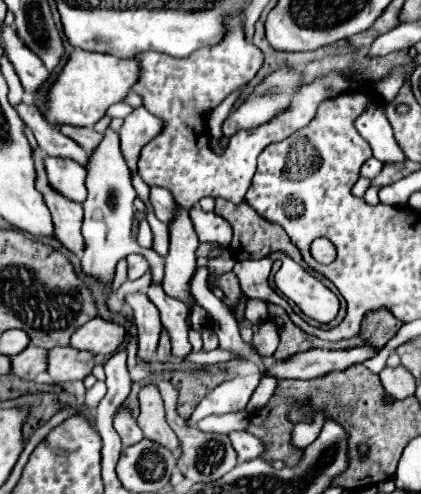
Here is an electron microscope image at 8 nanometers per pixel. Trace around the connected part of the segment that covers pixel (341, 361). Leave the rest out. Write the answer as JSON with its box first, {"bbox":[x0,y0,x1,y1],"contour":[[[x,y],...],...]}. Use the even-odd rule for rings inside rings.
{"bbox":[268,344,378,379],"contour":[[[364,344],[352,350],[306,350],[294,354],[290,360],[276,364],[268,370],[268,374],[277,379],[312,379],[335,371],[344,371],[353,364],[360,364],[378,350]]]}

